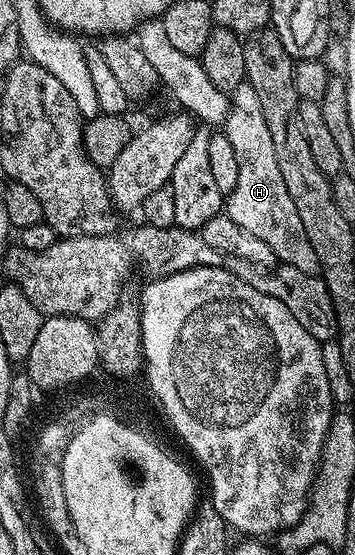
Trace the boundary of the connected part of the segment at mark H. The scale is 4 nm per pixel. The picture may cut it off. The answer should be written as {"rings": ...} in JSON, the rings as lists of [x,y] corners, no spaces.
{"rings":[[[254,99],[235,101],[227,113],[225,132],[233,151],[237,151],[237,187],[225,197],[225,212],[237,227],[245,227],[249,235],[262,239],[273,250],[276,262],[297,267],[297,271],[319,273],[319,260],[301,227],[301,218],[297,216],[297,207],[289,190],[285,188],[285,179],[281,179],[281,167],[277,167],[277,151],[273,151],[273,139],[269,127],[265,127],[265,115],[261,103]]]}

